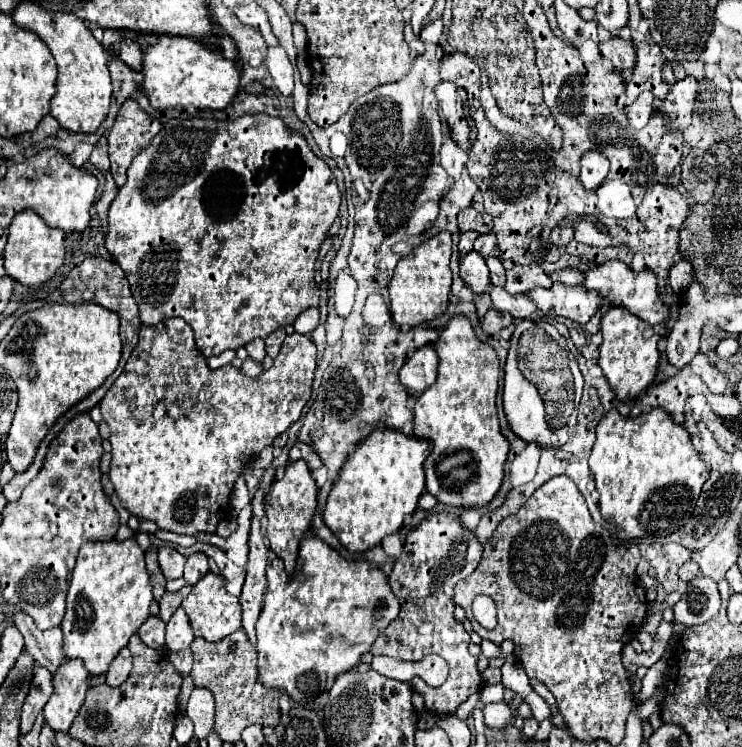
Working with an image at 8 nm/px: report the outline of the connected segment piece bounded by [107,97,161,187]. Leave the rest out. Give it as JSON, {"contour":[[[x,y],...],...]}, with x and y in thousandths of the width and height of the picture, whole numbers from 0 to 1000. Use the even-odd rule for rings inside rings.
{"contour":[[[174,130],[166,135],[158,159],[144,181],[150,232],[158,250],[168,245],[171,226],[179,210],[187,202],[193,202],[214,175],[217,175],[217,162],[195,151],[187,143],[185,133]]]}

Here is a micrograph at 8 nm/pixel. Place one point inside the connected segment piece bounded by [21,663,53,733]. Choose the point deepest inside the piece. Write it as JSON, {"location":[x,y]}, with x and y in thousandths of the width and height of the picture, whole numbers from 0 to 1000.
{"location":[54,925]}

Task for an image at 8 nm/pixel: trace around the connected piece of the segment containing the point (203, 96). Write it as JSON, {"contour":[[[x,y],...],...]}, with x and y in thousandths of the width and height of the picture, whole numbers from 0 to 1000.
{"contour":[[[217,47],[217,50],[214,50],[214,58],[206,60],[206,63],[201,63],[201,66],[195,68],[195,74],[193,74],[193,119],[195,119],[201,135],[204,135],[204,141],[206,141],[209,146],[252,146],[252,143],[257,143],[257,141],[265,143],[265,146],[303,146],[303,143],[317,133],[317,127],[319,127],[319,122],[322,122],[322,92],[319,92],[319,87],[317,87],[314,79],[306,79],[306,76],[298,71],[298,66],[279,63],[276,58],[263,55],[263,52],[257,52],[257,50]]]}

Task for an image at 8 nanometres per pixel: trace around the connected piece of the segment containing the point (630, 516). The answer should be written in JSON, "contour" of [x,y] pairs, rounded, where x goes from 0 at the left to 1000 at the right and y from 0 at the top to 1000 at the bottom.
{"contour":[[[888,545],[861,556],[858,561],[837,558],[832,548],[823,548],[805,569],[805,590],[794,612],[794,625],[805,647],[810,689],[829,700],[834,722],[899,719],[912,711],[931,692],[945,652],[956,636],[956,622],[942,614],[926,577],[907,566],[904,556]]]}

